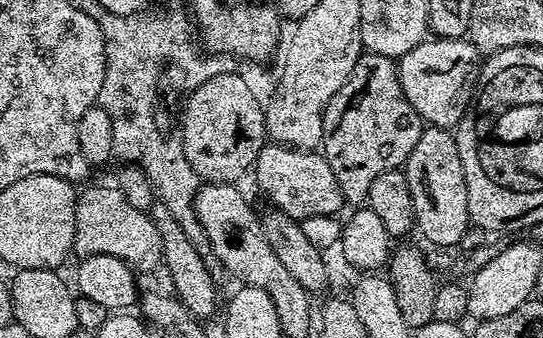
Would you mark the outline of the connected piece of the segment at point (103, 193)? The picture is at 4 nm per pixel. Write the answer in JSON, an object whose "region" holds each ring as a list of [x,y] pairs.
{"region":[[[113,184],[98,185],[95,189],[81,190],[76,203],[76,235],[72,250],[75,258],[81,259],[92,255],[112,255],[124,263],[128,263],[135,274],[150,273],[154,268],[162,265],[162,244],[160,231],[154,225],[149,213],[136,211],[136,207],[128,204],[128,199]]]}

